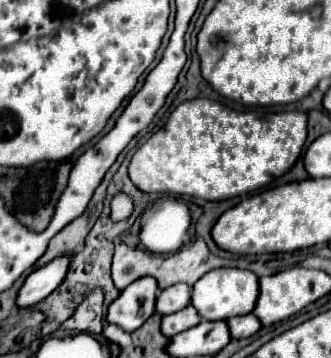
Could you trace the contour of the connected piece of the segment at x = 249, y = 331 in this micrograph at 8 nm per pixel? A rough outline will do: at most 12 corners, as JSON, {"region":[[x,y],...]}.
{"region":[[253,312],[229,318],[231,338],[249,338],[261,328]]}

